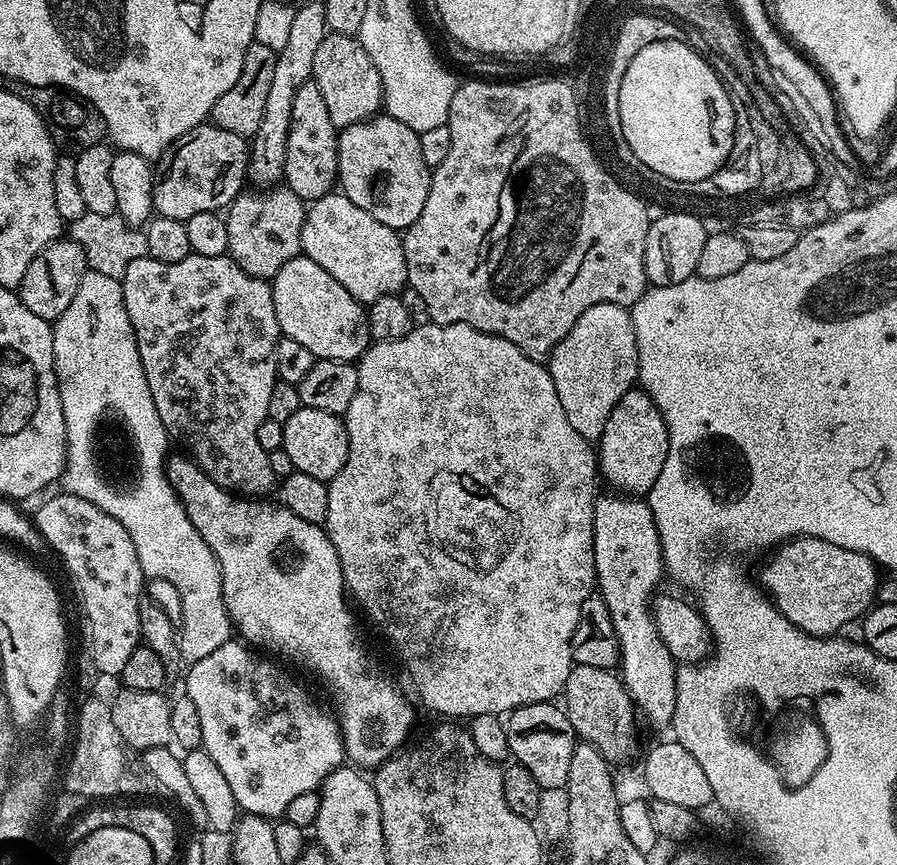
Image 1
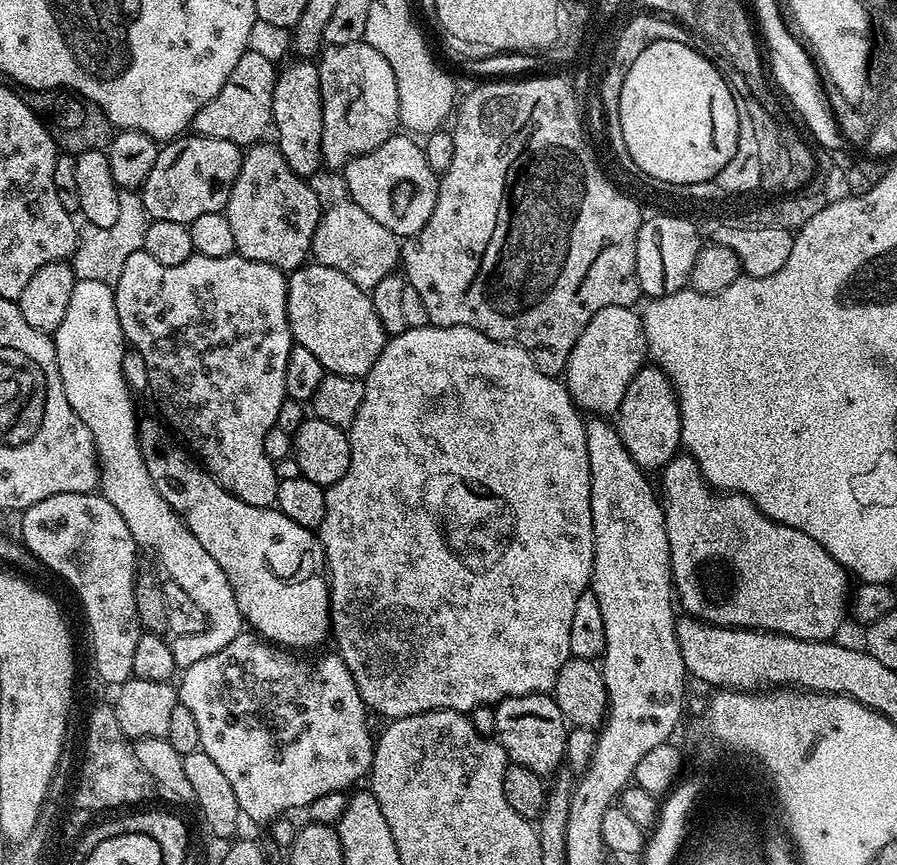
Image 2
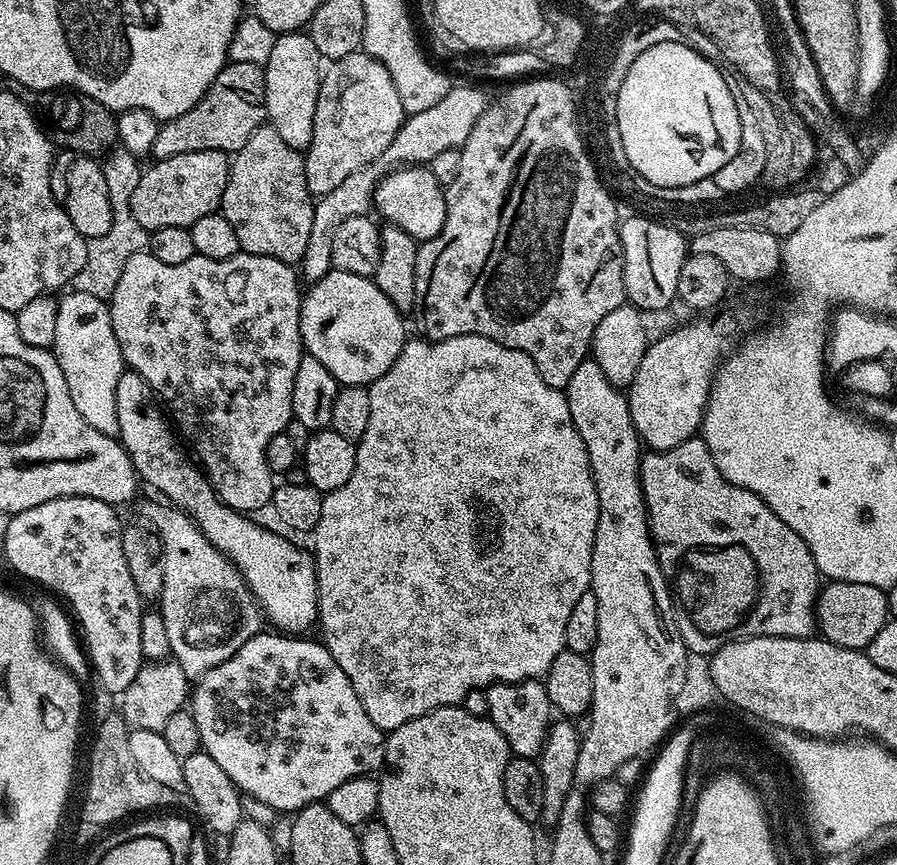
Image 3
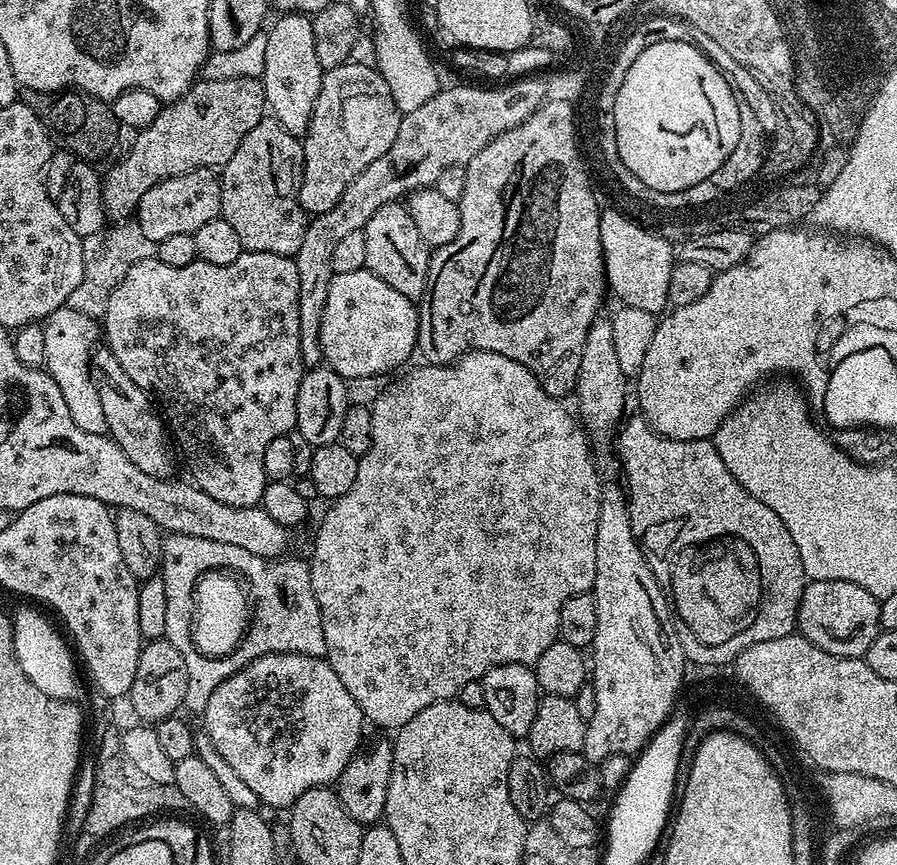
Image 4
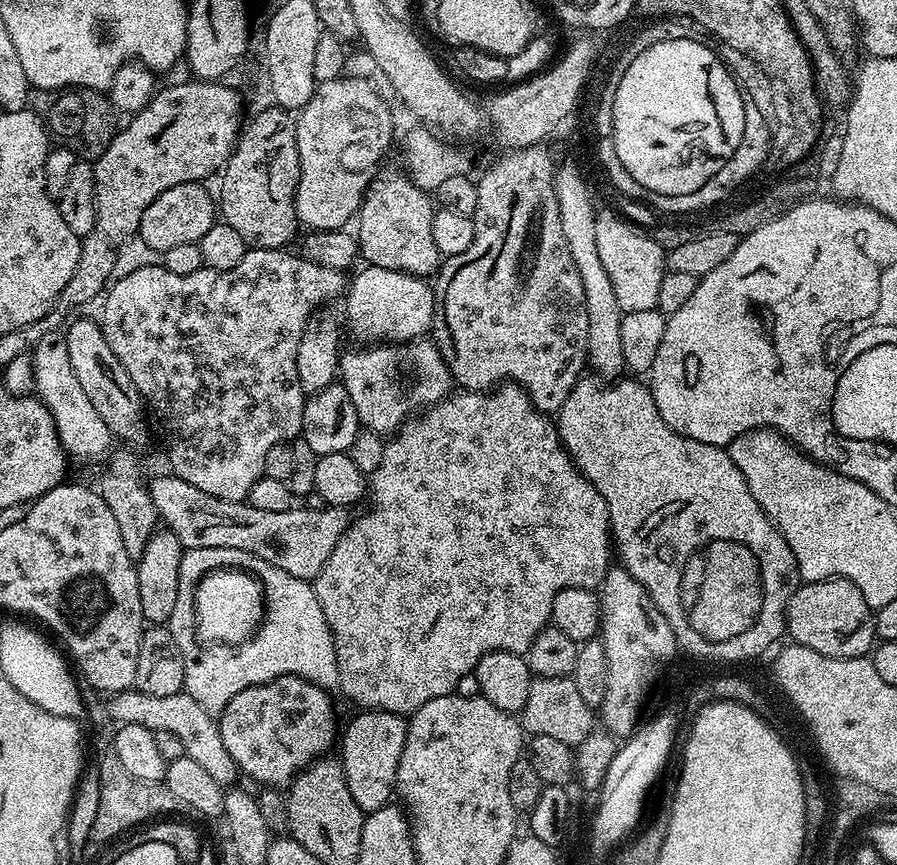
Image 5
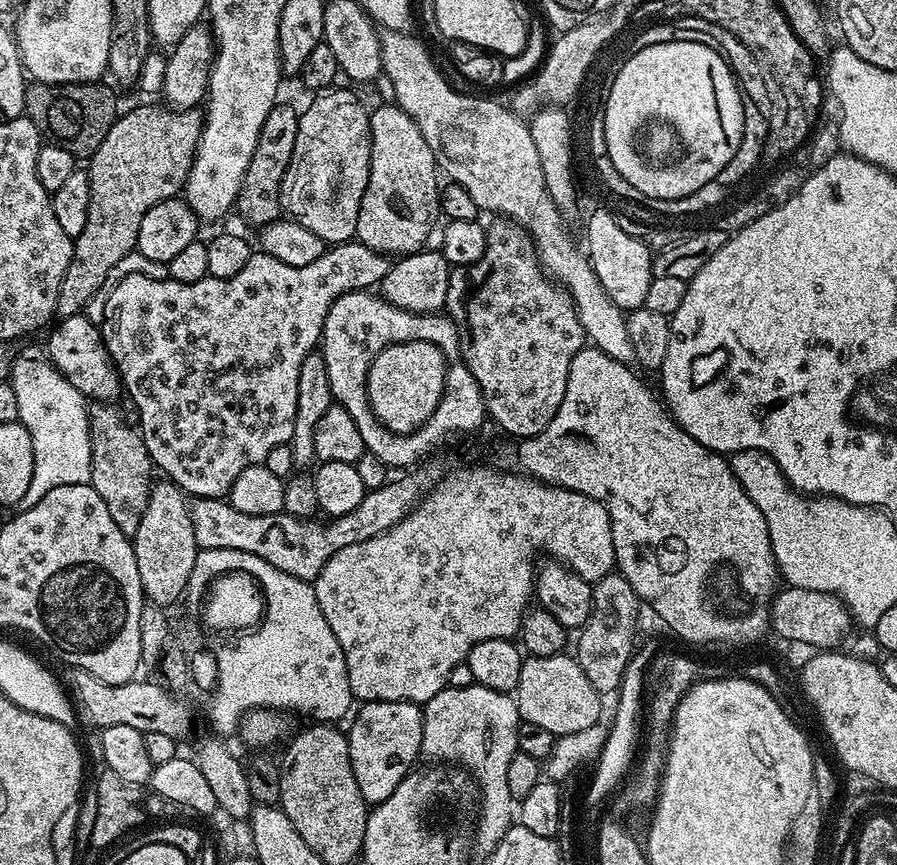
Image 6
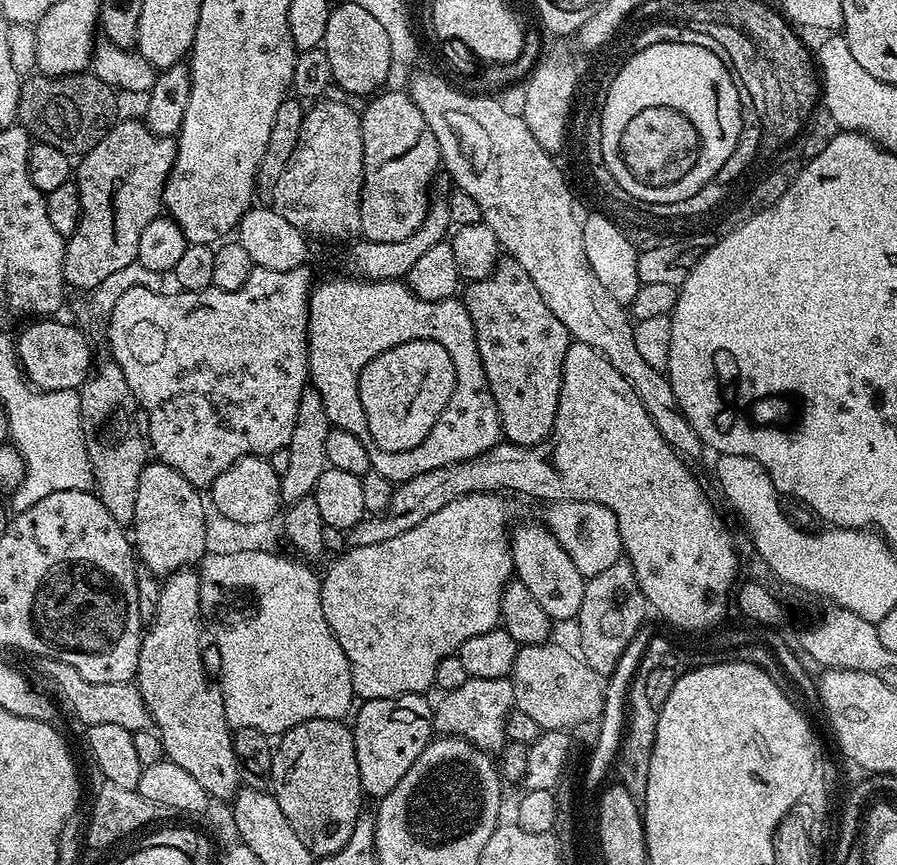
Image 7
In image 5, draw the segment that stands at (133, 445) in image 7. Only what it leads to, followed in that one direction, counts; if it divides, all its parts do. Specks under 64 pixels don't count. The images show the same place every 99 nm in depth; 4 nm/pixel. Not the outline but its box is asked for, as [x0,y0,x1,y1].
[98,446,158,562]

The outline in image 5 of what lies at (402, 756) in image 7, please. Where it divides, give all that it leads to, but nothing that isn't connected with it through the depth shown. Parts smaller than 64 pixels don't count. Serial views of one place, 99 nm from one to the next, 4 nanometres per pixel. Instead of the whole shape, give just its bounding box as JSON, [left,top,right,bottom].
[338,710,408,813]

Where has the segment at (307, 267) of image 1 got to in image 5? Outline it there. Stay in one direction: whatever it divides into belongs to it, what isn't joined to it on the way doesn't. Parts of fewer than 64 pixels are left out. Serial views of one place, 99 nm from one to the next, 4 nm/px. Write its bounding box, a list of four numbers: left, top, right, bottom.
[344,264,436,342]

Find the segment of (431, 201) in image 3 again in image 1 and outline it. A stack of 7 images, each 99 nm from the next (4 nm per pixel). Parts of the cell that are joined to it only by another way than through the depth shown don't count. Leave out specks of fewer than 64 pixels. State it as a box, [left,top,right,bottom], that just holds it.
[338,114,431,230]

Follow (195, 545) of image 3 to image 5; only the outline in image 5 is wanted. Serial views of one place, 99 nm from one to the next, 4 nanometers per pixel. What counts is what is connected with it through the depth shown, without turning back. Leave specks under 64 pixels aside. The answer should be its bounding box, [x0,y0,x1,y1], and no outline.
[166,548,340,718]

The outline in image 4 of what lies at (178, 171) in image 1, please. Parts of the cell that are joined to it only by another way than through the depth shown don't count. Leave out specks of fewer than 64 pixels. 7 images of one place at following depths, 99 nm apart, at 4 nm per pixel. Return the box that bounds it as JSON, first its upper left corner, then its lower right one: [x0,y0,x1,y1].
[134,168,220,242]

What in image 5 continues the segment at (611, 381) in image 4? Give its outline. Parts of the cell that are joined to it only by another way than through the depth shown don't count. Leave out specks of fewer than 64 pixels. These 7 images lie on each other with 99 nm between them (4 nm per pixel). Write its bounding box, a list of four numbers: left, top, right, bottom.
[556,164,625,381]

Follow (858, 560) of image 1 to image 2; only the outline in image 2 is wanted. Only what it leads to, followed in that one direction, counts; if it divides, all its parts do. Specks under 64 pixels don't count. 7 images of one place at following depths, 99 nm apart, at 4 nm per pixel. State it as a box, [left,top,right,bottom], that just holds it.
[658,454,850,641]

